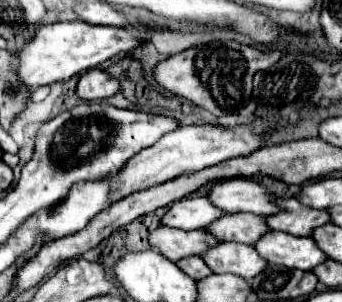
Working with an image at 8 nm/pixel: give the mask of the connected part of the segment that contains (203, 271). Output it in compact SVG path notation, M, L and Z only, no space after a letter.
M187 256L187 258L179 260L177 266L179 266L185 274L189 274L193 280L201 280L201 278L205 278L205 276L211 274L209 266L205 266L205 260L203 260L201 256Z

